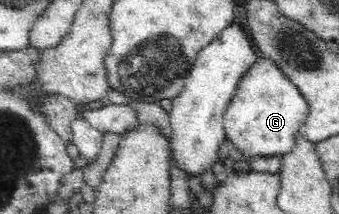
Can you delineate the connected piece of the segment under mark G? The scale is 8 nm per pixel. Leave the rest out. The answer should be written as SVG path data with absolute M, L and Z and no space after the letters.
M256 59L244 73L236 92L225 109L223 123L225 137L249 158L256 156L283 156L292 151L296 133L304 124L309 108L304 97L288 82L273 62Z

